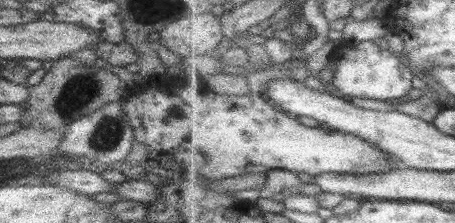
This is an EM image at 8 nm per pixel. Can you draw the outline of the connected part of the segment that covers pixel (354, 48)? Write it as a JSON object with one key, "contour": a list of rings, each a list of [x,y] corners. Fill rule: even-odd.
{"contour":[[[343,40],[334,50],[327,67],[332,67],[335,78],[330,85],[333,92],[346,98],[361,97],[386,101],[390,98],[403,98],[413,90],[413,78],[416,73],[409,63],[393,50],[383,50],[374,40],[355,42]],[[335,59],[336,64],[330,64]]]}

